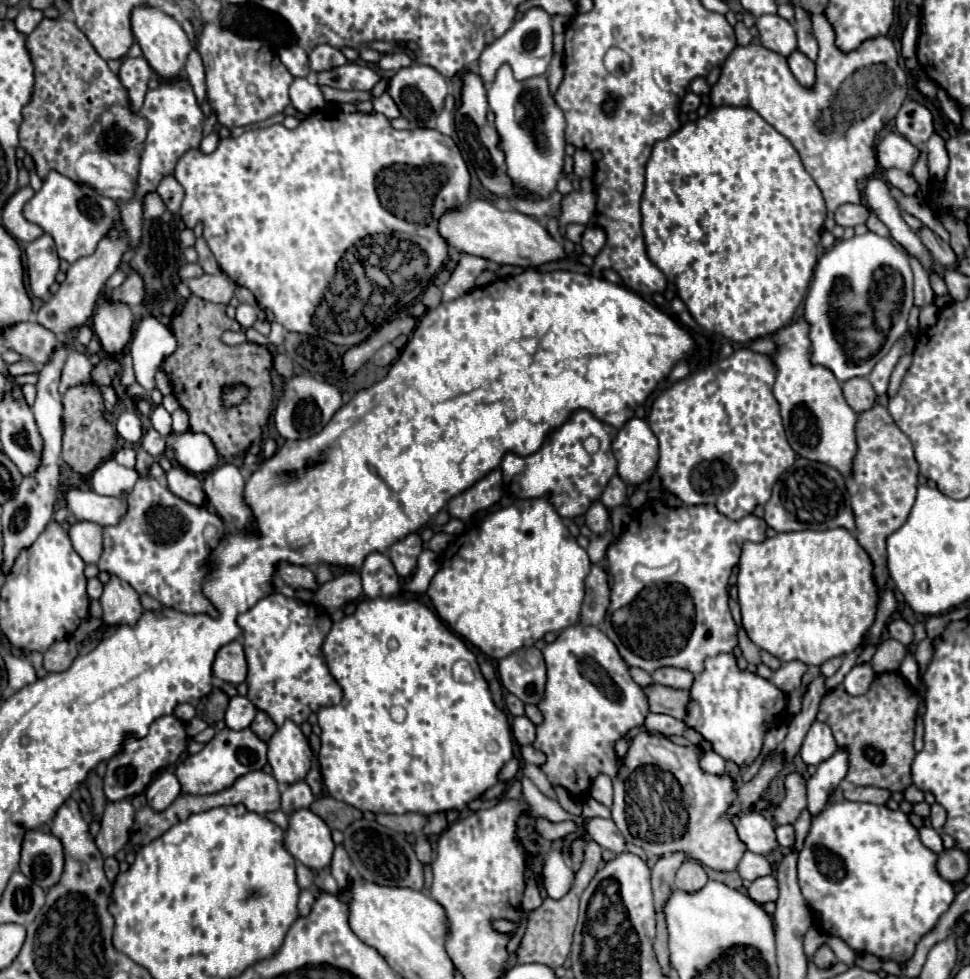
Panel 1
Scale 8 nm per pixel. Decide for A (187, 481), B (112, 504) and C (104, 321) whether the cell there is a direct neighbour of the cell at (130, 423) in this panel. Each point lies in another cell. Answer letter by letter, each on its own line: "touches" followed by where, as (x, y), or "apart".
A: apart
B: apart
C: apart

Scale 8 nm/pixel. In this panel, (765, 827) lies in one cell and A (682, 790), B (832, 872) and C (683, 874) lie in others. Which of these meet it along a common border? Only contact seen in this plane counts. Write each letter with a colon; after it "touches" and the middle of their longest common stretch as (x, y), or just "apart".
A: touches (738, 837)
B: apart
C: apart

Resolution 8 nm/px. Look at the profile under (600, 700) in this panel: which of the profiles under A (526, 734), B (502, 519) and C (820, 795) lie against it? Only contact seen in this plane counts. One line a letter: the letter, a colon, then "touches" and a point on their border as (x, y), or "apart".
A: touches (535, 736)
B: touches (567, 626)
C: apart

